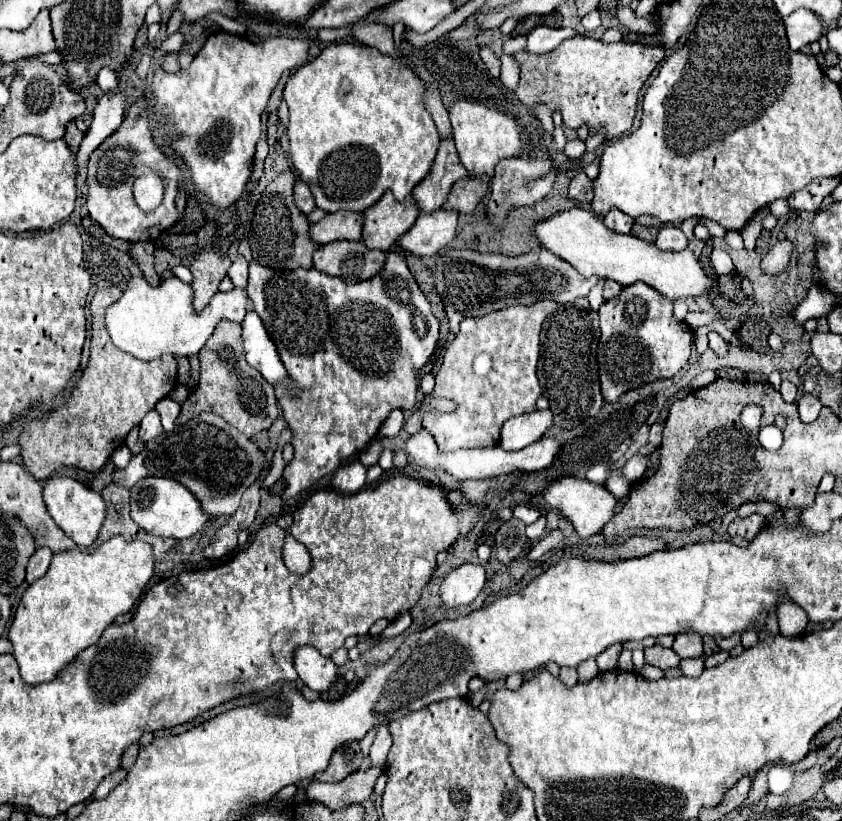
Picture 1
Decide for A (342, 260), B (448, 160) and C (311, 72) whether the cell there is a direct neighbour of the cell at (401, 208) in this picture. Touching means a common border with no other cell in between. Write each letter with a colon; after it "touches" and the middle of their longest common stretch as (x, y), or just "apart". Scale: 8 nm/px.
A: touches (372, 249)
B: touches (416, 202)
C: touches (383, 194)

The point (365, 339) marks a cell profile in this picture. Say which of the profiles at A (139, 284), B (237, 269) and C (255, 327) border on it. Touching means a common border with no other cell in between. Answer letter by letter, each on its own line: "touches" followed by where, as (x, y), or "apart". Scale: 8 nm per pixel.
A: touches (247, 295)
B: touches (248, 275)
C: touches (275, 347)

